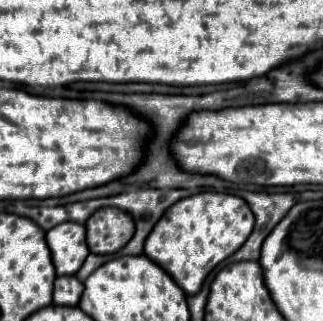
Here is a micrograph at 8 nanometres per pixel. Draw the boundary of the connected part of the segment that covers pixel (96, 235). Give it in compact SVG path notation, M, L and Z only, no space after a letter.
M102 207L86 221L86 243L92 253L116 253L130 241L132 233L132 217L116 207Z

